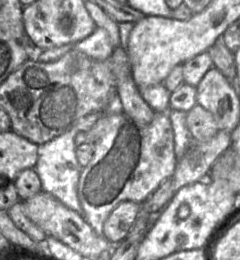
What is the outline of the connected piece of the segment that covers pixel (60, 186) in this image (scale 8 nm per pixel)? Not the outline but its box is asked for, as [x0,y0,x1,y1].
[35,112,103,217]

